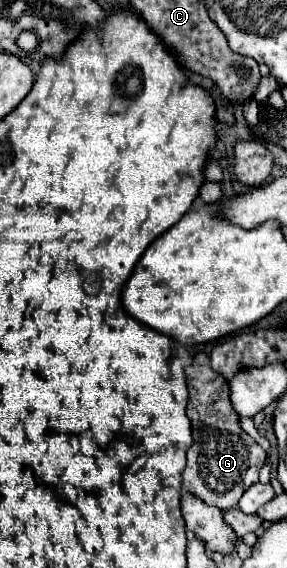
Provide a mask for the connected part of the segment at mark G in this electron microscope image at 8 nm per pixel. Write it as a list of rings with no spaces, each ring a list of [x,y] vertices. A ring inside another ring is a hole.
[[[198,352],[192,360],[190,366],[186,366],[186,380],[188,380],[188,406],[186,406],[186,414],[192,422],[192,436],[194,442],[188,450],[188,466],[182,472],[182,488],[192,492],[194,496],[202,498],[206,504],[216,506],[220,510],[230,510],[238,506],[240,496],[258,482],[258,472],[266,460],[266,452],[262,450],[262,446],[240,428],[240,418],[230,402],[230,386],[228,380],[214,372],[210,368],[210,358],[204,352]]]

